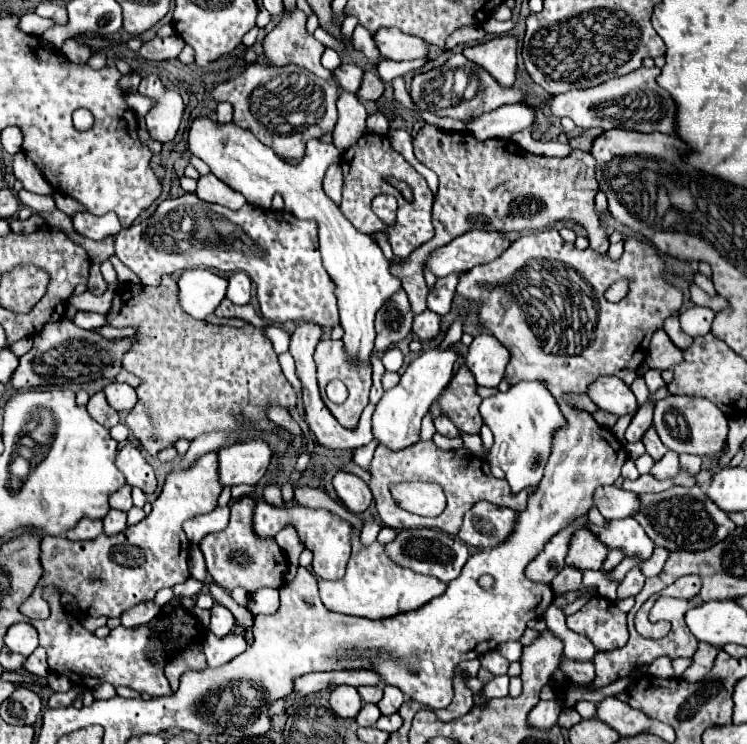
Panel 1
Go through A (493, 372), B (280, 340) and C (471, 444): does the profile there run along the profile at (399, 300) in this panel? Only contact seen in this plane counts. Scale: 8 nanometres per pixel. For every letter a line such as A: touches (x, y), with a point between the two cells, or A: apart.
A: apart
B: apart
C: apart

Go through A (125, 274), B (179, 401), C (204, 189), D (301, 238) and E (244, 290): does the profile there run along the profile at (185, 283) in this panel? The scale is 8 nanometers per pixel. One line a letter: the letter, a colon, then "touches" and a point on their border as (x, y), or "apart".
A: apart
B: touches (184, 309)
C: apart
D: touches (197, 267)
E: touches (226, 288)

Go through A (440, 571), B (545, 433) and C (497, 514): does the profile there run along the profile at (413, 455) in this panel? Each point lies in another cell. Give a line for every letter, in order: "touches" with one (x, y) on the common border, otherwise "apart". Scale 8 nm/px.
A: touches (429, 528)
B: touches (511, 490)
C: touches (490, 503)

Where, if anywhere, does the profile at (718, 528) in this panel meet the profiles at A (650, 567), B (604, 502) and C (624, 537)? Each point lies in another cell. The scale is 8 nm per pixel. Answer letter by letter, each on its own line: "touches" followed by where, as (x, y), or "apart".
A: touches (663, 547)
B: touches (638, 506)
C: touches (644, 531)

